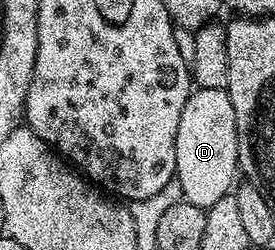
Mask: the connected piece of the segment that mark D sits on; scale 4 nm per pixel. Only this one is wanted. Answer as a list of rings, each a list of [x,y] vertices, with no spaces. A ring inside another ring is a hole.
[[[197,88],[192,91],[183,104],[183,116],[179,116],[179,132],[175,132],[175,164],[177,172],[175,181],[182,188],[182,199],[202,208],[223,200],[223,196],[234,189],[233,177],[238,177],[239,140],[235,128],[235,108],[231,108],[231,96],[228,89]]]

